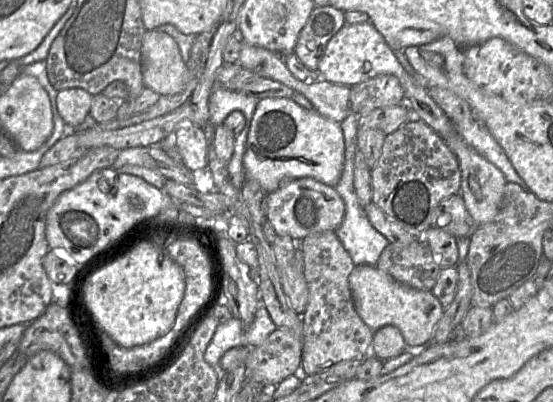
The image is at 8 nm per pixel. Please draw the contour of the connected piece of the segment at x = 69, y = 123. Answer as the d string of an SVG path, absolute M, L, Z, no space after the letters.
M81 88L64 89L58 92L56 103L59 115L68 129L80 125L90 113L93 95Z

